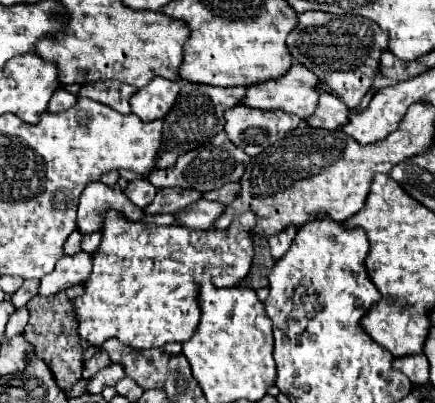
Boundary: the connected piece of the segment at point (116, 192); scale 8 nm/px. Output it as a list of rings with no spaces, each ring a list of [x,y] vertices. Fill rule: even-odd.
[[[98,181],[90,183],[86,191],[82,191],[78,207],[78,229],[82,233],[94,233],[102,229],[102,219],[110,209],[124,211],[132,221],[140,221],[144,217],[144,211],[140,207],[134,207],[134,203],[126,199],[124,191],[118,185],[108,187],[102,181]]]

